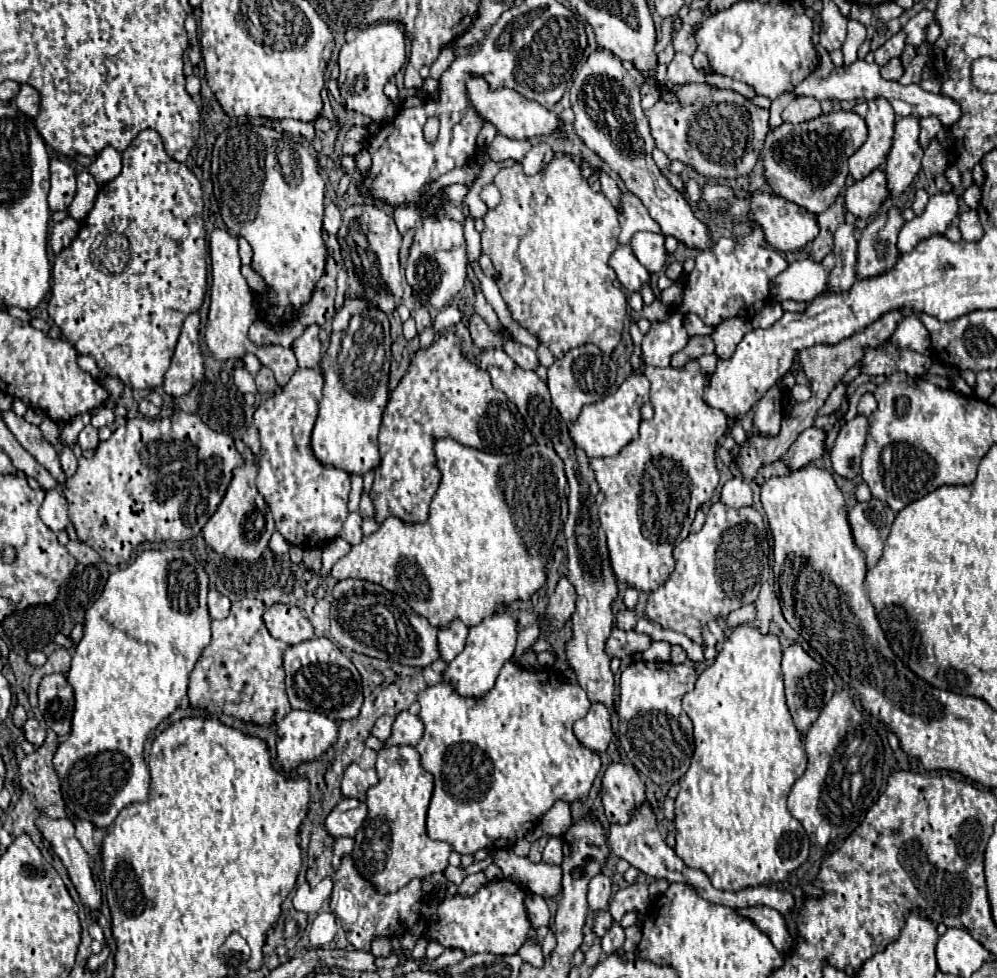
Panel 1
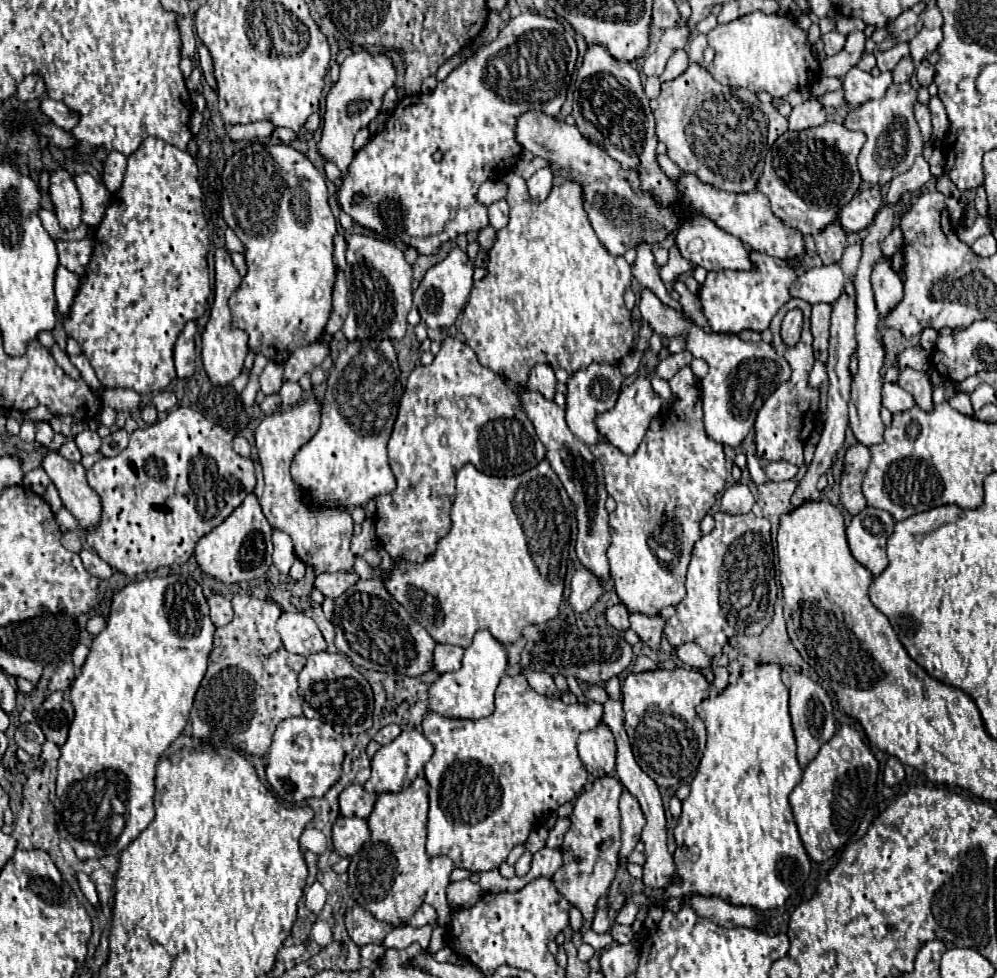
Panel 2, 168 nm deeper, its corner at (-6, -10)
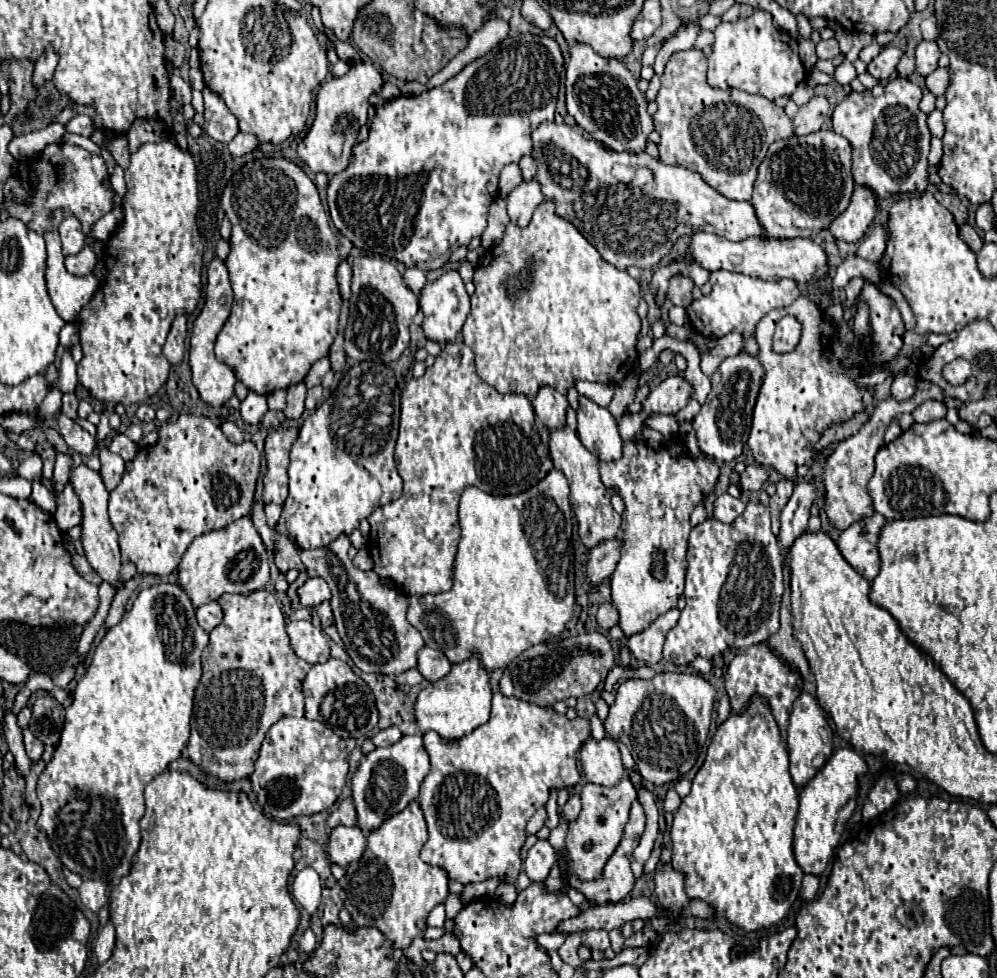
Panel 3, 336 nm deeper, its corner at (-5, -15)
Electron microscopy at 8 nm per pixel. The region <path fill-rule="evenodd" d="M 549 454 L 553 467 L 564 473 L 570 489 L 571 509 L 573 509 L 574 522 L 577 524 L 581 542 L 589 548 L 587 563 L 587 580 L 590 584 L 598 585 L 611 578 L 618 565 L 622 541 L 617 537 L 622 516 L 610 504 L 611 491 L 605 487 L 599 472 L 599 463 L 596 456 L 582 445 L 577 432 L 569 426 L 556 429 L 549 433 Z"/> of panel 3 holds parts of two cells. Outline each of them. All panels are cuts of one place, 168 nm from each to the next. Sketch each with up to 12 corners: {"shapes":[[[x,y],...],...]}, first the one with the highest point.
{"shapes":[[[569,426],[550,431],[553,467],[569,484],[581,542],[617,537],[622,516],[601,460]],[[621,539],[589,549],[586,575],[598,585],[618,565]]]}

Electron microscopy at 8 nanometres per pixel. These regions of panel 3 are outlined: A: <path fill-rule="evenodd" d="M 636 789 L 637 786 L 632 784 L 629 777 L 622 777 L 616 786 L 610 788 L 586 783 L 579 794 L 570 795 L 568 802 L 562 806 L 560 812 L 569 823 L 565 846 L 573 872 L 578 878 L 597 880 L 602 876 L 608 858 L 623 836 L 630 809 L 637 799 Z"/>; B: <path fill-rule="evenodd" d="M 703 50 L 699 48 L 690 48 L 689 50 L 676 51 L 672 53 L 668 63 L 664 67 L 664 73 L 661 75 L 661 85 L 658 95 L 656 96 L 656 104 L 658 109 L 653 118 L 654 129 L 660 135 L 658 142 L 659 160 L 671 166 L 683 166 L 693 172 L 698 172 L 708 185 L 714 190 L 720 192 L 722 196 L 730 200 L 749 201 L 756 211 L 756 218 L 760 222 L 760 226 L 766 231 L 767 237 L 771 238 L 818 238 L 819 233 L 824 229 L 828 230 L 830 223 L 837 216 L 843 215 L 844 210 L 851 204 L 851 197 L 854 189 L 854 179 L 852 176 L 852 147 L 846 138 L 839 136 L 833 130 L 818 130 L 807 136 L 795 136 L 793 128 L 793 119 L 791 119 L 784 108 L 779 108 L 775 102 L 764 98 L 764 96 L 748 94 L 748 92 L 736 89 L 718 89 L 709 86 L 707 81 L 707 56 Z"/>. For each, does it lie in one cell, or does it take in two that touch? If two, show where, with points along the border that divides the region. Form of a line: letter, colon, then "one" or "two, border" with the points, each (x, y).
A: two, border (579, 793), (580, 808), (577, 816), (569, 823)
B: two, border (794, 135), (786, 139), (778, 139), (766, 150), (765, 156), (757, 167), (749, 201)

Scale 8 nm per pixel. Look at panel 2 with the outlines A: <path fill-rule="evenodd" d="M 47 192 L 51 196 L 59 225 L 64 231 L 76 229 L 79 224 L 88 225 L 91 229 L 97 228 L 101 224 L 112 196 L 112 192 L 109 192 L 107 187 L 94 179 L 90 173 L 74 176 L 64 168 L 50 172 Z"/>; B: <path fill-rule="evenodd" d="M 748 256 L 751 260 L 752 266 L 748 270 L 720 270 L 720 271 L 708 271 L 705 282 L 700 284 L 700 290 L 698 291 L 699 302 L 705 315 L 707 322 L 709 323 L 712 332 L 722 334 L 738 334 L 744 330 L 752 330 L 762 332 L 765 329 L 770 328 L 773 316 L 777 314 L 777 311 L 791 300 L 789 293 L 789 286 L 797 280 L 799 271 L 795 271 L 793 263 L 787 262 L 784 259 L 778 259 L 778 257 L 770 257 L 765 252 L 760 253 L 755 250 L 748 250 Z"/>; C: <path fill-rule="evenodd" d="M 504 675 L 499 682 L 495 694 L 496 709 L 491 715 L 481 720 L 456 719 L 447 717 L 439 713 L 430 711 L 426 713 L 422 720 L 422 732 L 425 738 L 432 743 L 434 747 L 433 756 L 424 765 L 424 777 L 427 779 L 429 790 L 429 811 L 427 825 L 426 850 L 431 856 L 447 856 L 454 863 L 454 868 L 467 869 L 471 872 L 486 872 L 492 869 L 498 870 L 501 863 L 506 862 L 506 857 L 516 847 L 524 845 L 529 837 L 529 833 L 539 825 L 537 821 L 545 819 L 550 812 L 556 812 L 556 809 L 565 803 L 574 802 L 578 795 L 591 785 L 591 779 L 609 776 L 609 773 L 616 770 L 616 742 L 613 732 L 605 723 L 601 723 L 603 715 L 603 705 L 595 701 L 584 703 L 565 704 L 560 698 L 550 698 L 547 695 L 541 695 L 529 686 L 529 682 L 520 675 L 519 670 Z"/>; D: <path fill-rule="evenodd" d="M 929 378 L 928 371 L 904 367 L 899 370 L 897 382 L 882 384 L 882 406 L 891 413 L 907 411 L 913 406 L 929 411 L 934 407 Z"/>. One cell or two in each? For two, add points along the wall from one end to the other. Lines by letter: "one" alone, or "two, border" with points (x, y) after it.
A: two, border (74, 176), (74, 185), (80, 195), (82, 223)
B: one
C: two, border (600, 722), (589, 730), (582, 732), (578, 736), (575, 745), (578, 757), (591, 778)
D: two, border (896, 383), (914, 399), (916, 405)

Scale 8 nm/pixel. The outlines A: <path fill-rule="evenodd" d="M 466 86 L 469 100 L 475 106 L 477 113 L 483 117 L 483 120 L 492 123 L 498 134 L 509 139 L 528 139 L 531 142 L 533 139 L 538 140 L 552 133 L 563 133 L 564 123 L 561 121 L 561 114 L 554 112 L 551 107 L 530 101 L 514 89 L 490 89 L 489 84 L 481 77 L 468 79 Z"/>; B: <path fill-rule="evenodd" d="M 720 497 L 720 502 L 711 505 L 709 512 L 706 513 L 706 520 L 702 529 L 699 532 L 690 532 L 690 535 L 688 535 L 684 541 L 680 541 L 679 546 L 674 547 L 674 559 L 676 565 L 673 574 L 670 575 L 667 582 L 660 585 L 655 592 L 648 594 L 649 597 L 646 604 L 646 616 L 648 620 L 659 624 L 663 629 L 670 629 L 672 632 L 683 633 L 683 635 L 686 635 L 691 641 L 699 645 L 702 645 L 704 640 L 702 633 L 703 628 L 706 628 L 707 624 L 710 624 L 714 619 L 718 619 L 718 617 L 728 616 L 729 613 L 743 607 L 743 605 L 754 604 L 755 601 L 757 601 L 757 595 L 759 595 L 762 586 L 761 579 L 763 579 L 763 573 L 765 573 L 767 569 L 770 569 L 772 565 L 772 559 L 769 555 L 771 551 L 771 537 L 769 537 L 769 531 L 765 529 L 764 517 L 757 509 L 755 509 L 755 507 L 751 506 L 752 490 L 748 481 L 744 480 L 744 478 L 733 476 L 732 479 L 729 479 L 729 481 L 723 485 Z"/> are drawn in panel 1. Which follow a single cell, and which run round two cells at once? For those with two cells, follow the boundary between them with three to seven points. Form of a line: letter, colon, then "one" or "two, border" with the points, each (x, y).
A: one
B: two, border (719, 502), (734, 508), (750, 506)

